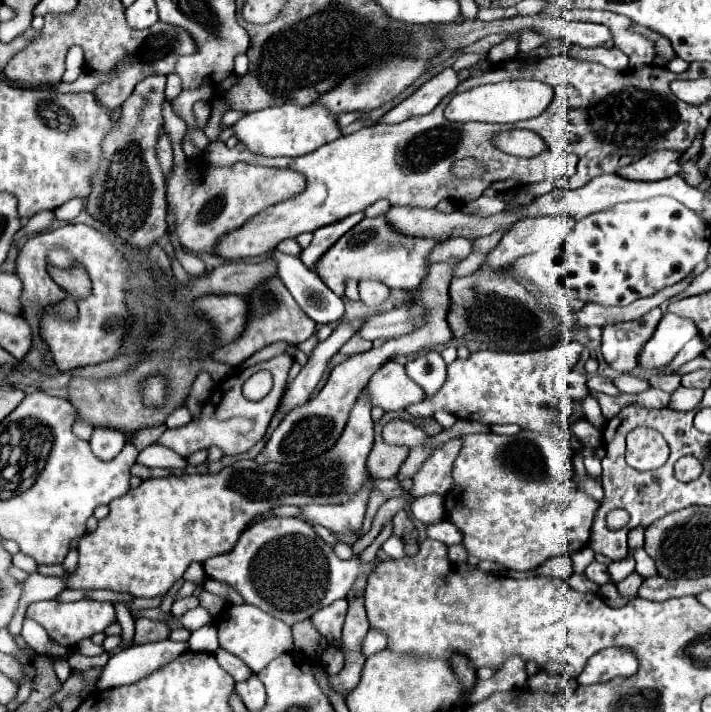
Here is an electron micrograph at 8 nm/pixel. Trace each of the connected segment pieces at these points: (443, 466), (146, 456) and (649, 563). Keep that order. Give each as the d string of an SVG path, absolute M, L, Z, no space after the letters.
M454 438L446 442L444 446L432 450L430 458L422 464L422 468L416 472L414 488L410 494L414 496L426 496L426 494L440 494L446 496L452 492L454 480L452 480L452 464L460 452L460 438Z
M160 444L146 446L138 454L136 462L142 462L144 466L150 466L150 468L184 468L186 466L186 460L182 456L178 456L176 452L168 450L166 446L160 446Z
M639 548L634 553L635 570L645 579L657 574L655 562L645 552L644 548Z

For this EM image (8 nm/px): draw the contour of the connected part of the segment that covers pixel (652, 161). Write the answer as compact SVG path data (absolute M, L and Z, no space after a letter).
M650 152L644 158L618 168L618 176L626 180L636 182L652 182L652 180L664 180L668 176L678 174L678 152Z

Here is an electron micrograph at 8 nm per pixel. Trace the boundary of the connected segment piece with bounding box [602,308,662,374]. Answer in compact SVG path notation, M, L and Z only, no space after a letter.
M654 308L640 320L604 326L602 330L602 356L618 372L628 374L638 366L638 358L646 342L654 336L662 320L660 308Z

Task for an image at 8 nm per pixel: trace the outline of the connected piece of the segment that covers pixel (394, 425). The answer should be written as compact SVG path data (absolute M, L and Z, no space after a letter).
M406 420L388 422L384 426L382 436L388 444L406 444L406 446L412 446L412 442L414 444L424 444L424 440L428 438L418 426L414 426L412 422L406 422Z

